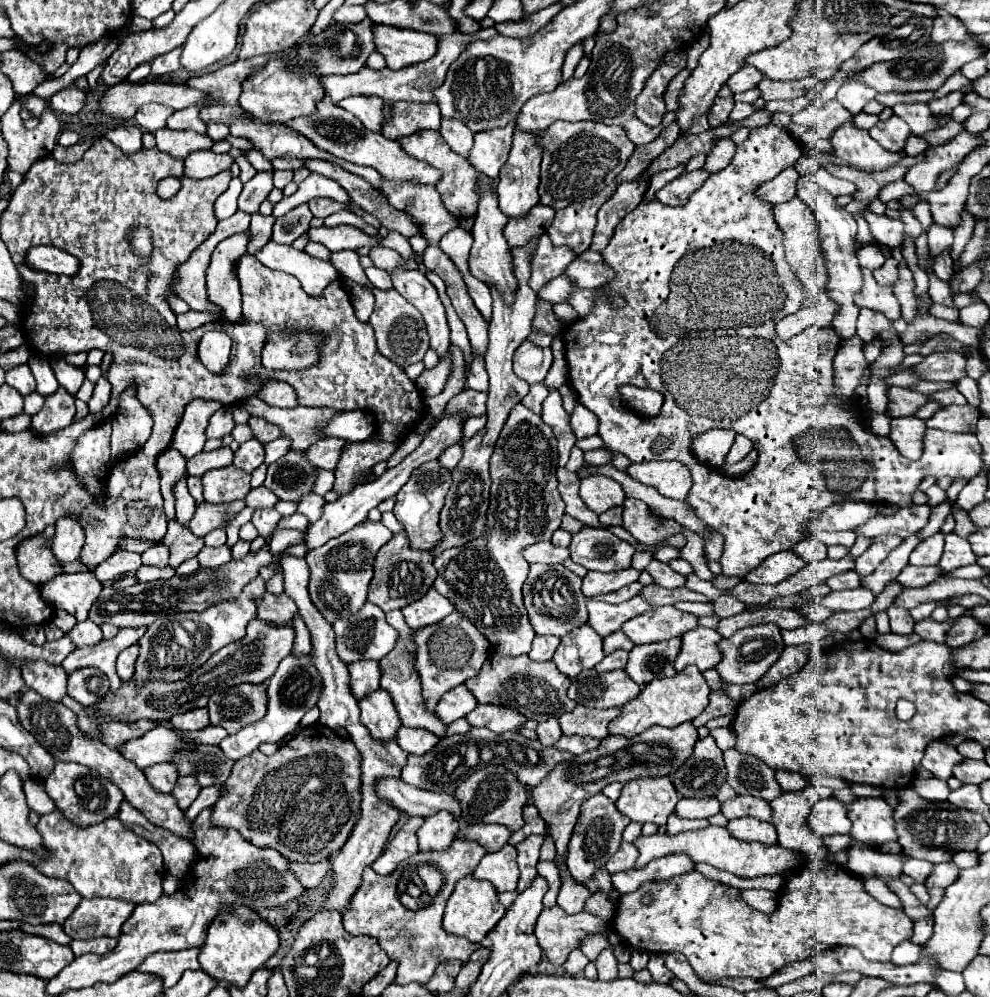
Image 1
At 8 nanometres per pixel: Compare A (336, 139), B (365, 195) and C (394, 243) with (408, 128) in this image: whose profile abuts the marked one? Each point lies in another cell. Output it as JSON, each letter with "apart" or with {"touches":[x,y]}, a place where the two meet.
{"A":{"touches":[388,138]},"B":"apart","C":"apart"}

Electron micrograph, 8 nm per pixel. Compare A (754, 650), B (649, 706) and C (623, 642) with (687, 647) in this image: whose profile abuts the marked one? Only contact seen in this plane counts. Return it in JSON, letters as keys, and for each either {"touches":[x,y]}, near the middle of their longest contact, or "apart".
{"A":{"touches":[719,650]},"B":{"touches":[694,665]},"C":"apart"}

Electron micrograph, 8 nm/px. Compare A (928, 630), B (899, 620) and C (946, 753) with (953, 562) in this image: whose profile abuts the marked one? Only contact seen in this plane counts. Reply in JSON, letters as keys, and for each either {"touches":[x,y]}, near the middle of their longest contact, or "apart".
{"A":"apart","B":"apart","C":"apart"}

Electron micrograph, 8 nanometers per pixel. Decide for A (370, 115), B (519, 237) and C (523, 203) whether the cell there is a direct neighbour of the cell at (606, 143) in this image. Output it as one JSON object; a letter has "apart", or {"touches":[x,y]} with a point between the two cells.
{"A":"apart","B":{"touches":[548,205]},"C":{"touches":[539,168]}}

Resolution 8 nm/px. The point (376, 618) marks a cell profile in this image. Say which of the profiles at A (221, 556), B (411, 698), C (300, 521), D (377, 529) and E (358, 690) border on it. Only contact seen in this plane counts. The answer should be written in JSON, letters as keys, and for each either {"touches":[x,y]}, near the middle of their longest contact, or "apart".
{"A":"apart","B":{"touches":[397,635]},"C":"apart","D":{"touches":[350,615]},"E":{"touches":[363,659]}}

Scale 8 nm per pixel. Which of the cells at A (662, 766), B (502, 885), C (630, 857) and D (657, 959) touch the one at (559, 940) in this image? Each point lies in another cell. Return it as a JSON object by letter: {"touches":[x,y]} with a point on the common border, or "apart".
{"A":{"touches":[565,911]},"B":"apart","C":"apart","D":"apart"}

